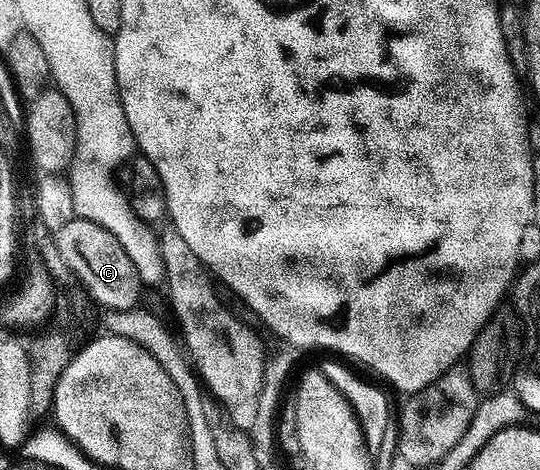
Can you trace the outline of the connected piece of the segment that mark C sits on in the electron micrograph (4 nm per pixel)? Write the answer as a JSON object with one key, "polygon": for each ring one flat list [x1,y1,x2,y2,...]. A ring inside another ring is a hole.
{"polygon":[[75,218,71,222,67,222,67,226,63,226,63,230,55,233,55,239,58,248,58,257,60,262,66,264,75,275,78,276,80,285,88,285,93,295,94,305,105,307,105,310,114,312,125,312,128,308,138,307,143,290,143,283,136,272,134,262,127,256,127,252,119,244,115,234,111,234,110,230,104,229,103,226,96,224,94,221]]}

